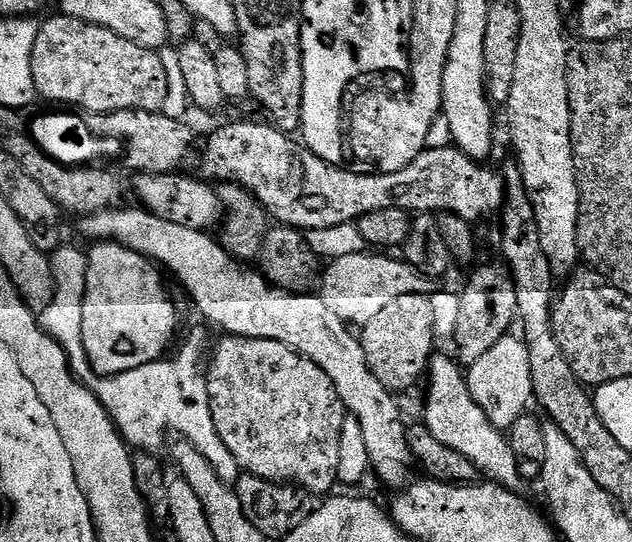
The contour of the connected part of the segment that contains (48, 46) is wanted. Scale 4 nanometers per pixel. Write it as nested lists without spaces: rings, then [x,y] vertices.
[[[55,16],[41,24],[35,31],[36,39],[30,56],[30,68],[34,76],[37,95],[49,104],[65,108],[81,106],[89,114],[112,113],[118,109],[148,109],[161,111],[167,94],[167,80],[162,60],[155,50],[147,50],[122,36],[110,32],[105,26],[95,26],[77,18]]]

